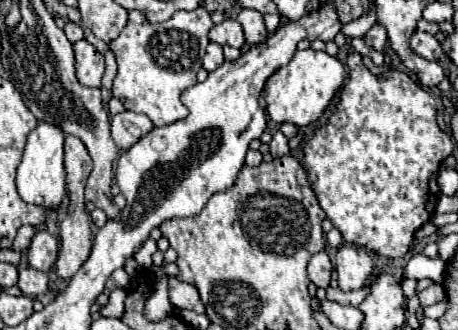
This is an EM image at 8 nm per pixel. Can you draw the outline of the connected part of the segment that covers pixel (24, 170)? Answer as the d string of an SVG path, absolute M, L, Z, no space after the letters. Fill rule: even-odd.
M38 122L38 126L30 132L22 162L18 166L16 186L24 202L36 204L42 208L58 208L62 198L66 196L66 172L64 172L64 132L52 124Z

